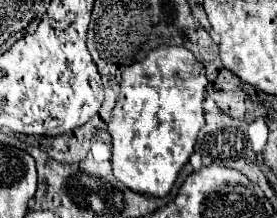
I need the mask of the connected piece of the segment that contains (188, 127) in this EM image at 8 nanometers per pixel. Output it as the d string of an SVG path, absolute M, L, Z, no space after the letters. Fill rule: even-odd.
M159 46L145 60L123 70L121 92L111 114L109 134L113 138L113 174L119 182L139 194L167 196L179 170L193 154L199 130L205 126L205 68L193 52L181 46Z

